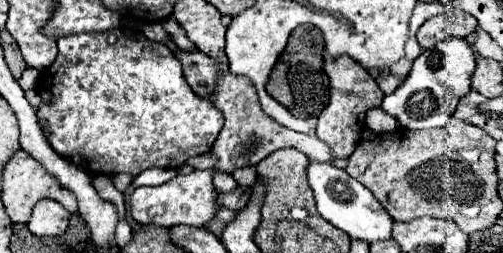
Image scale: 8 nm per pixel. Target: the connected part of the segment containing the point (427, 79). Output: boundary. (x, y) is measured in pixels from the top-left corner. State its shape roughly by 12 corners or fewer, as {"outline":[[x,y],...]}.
{"outline":[[464,37],[426,49],[382,109],[404,129],[448,123],[470,93]]}

